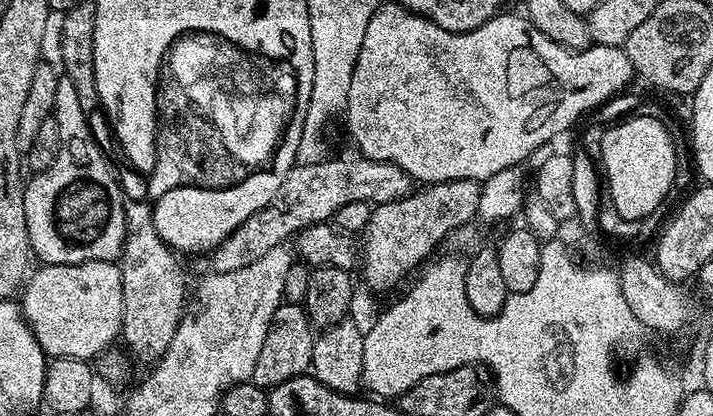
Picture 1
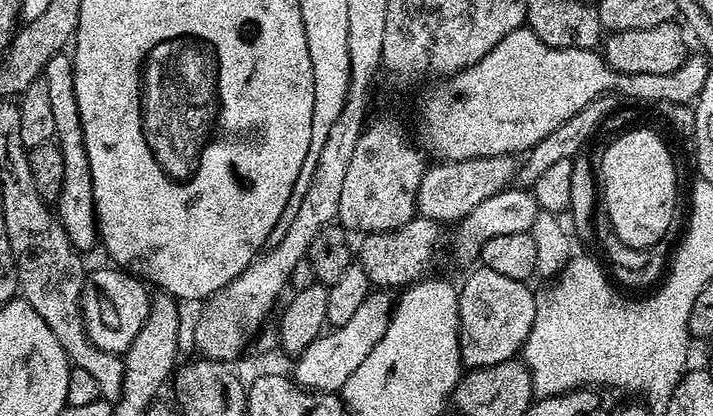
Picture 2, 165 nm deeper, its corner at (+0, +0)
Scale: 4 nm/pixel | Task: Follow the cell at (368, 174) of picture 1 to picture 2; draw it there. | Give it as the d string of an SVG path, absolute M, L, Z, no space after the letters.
M483 156L473 160L445 160L433 165L424 169L416 195L416 210L419 215L448 226L451 220L459 222L474 206L509 187L515 181L518 160L516 156Z

